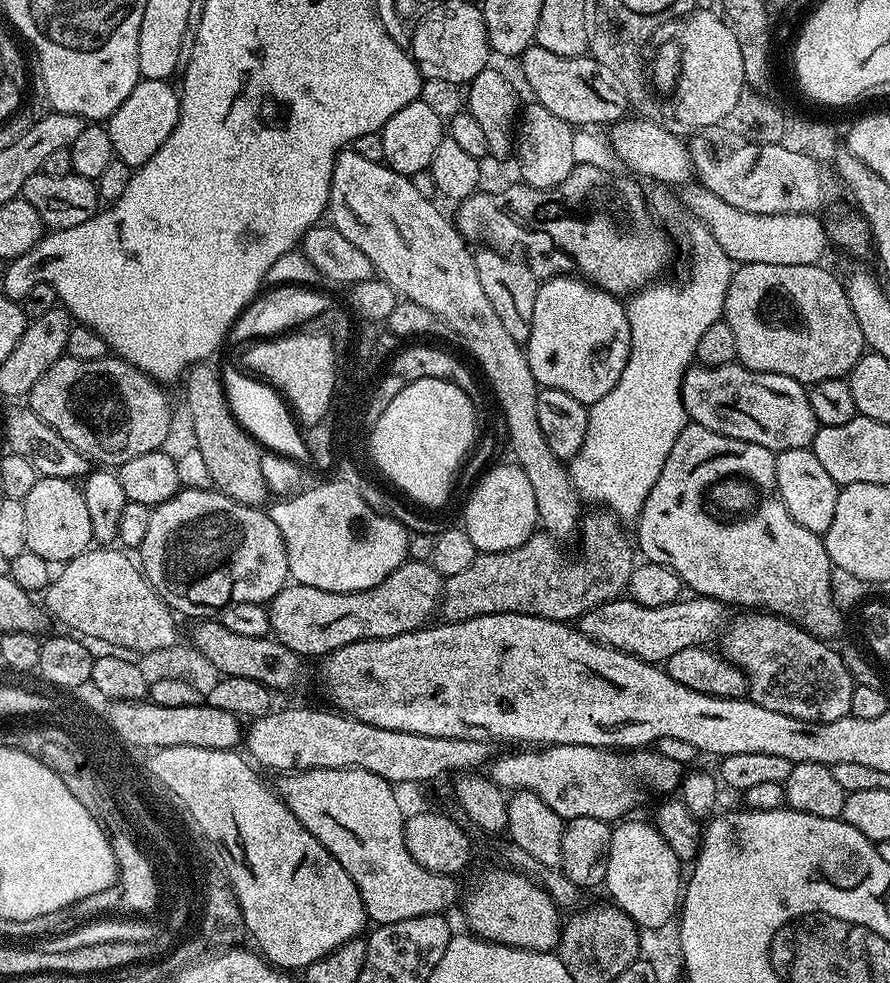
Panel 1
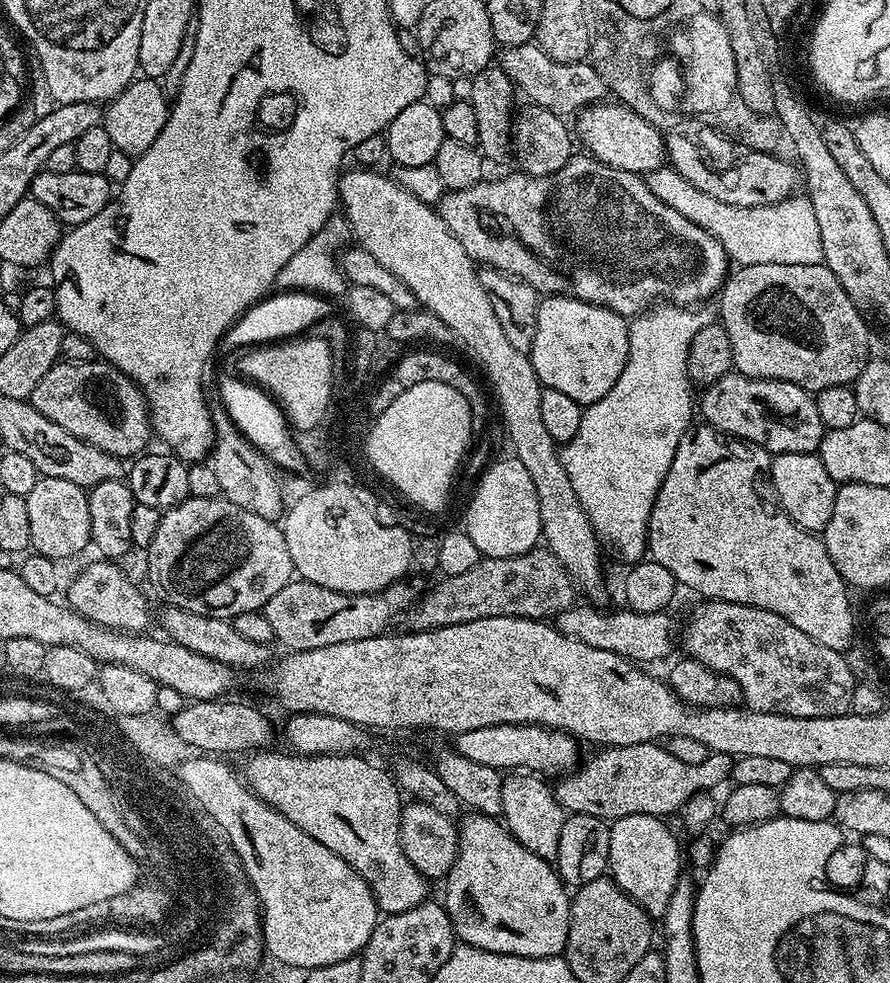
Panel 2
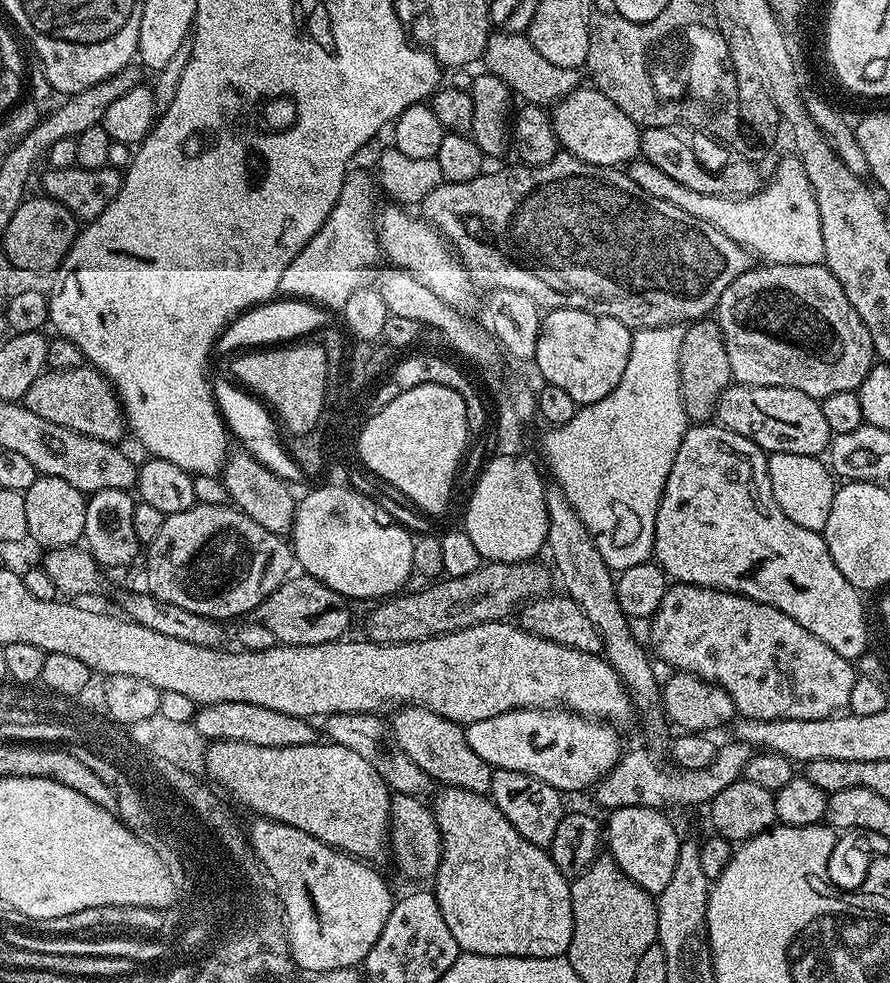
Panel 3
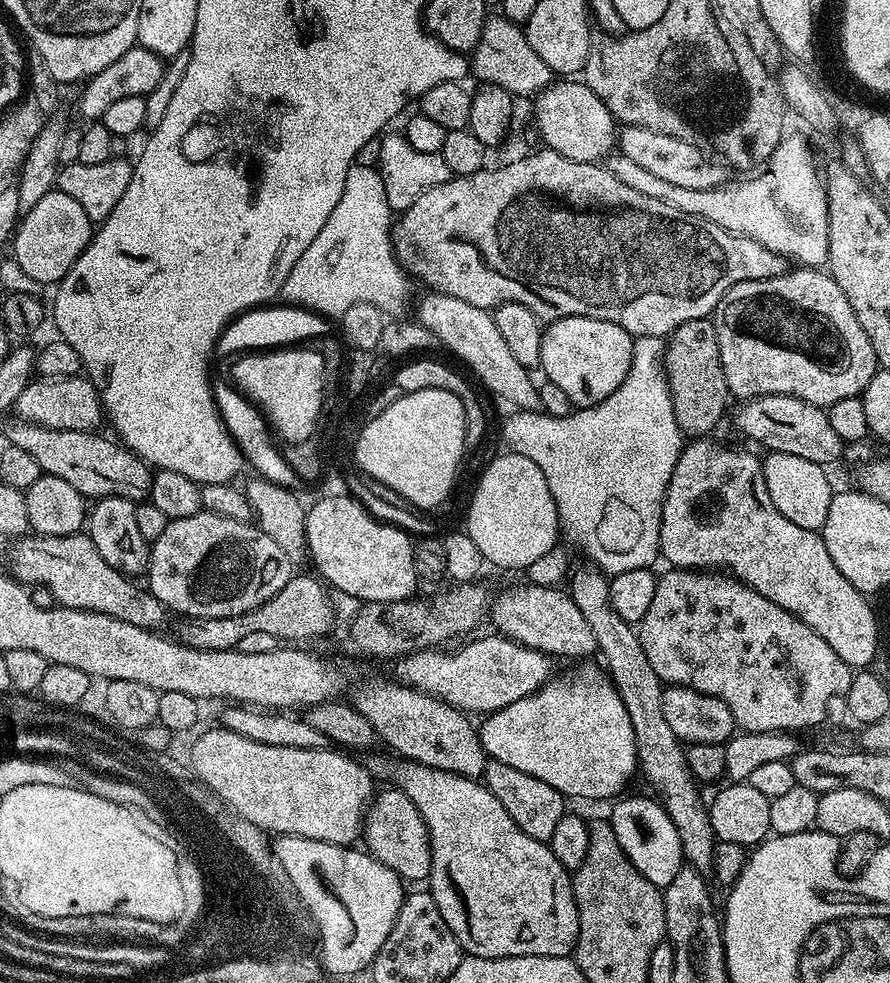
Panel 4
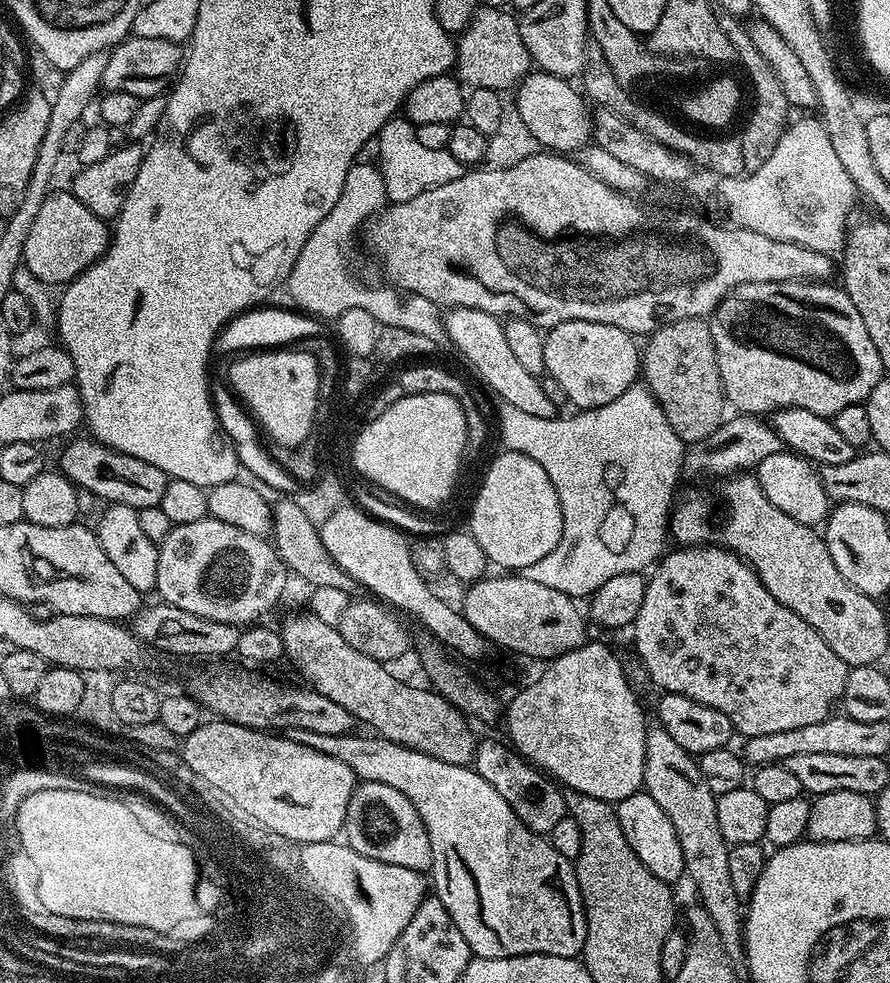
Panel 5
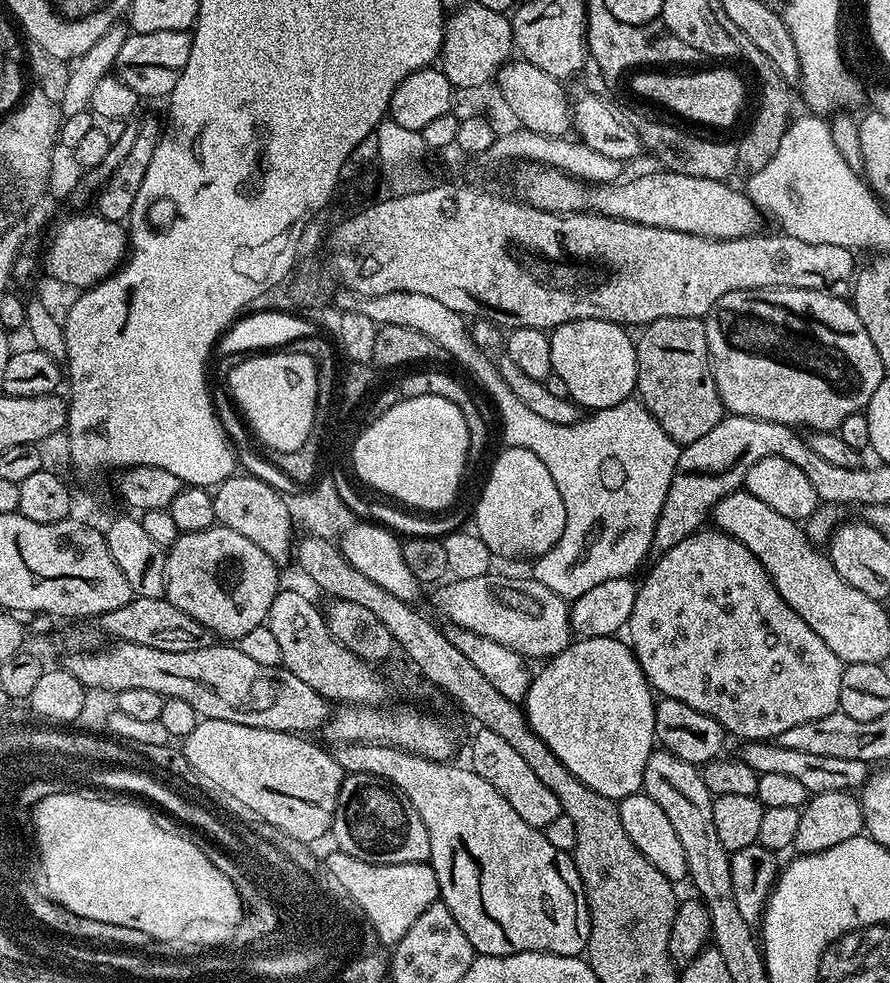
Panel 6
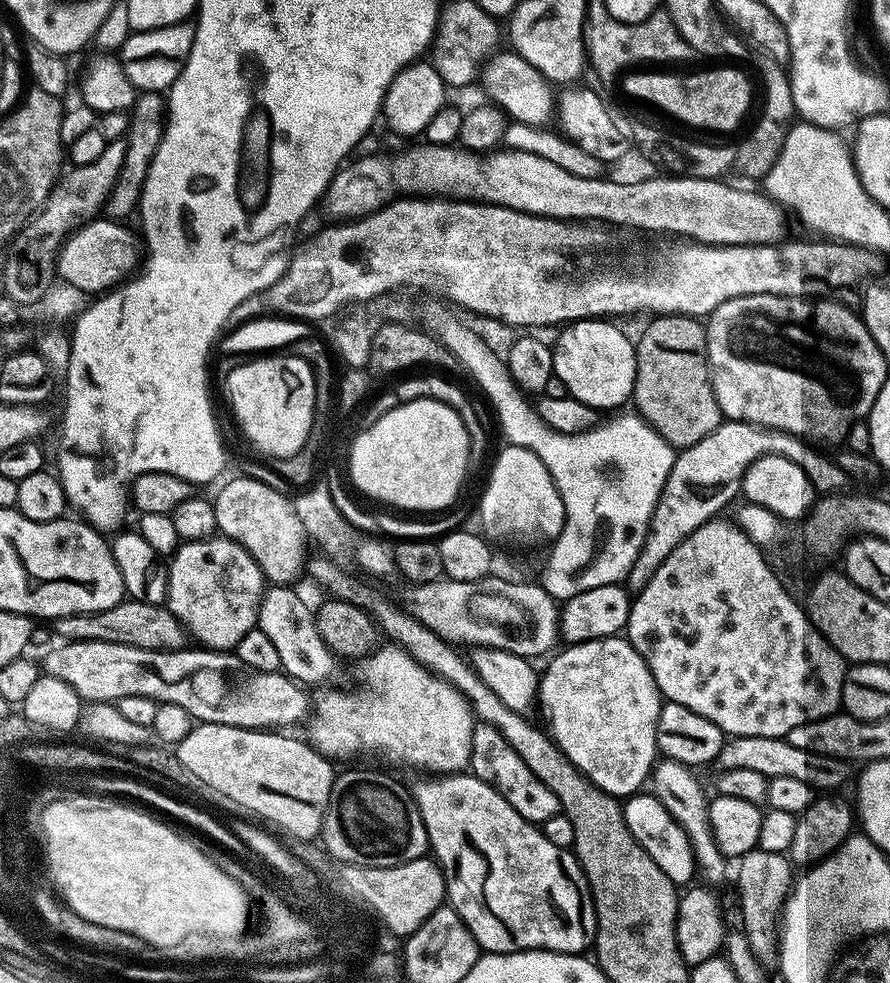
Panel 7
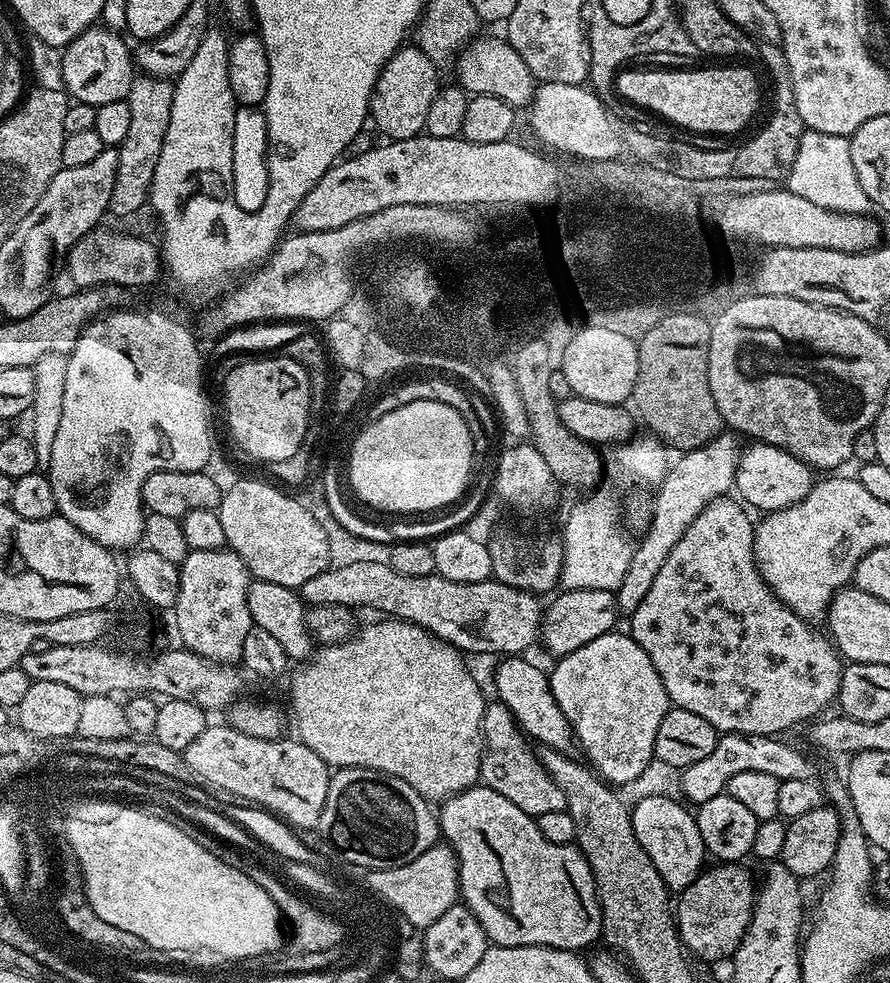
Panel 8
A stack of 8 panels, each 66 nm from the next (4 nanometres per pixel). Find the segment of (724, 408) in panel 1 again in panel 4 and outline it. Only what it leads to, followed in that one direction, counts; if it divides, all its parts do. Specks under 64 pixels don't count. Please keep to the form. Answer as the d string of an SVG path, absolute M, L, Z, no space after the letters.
M753 396L739 405L736 412L736 424L752 440L765 444L768 452L785 452L786 454L798 454L798 458L810 458L810 462L831 466L839 456L843 457L846 445L838 434L830 426L830 418L825 409L814 406L810 402L802 402L802 398L793 396Z

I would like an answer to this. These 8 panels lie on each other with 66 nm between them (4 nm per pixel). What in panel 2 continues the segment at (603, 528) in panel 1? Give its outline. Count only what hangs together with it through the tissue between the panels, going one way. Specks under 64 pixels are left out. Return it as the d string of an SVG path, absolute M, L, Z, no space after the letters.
M537 546L521 556L510 558L482 558L466 574L444 576L441 584L436 584L428 593L421 595L406 613L407 627L413 632L432 632L436 628L458 626L474 622L478 618L498 618L499 616L521 616L527 620L555 618L577 603L578 589L568 577L562 562L554 558L547 547Z

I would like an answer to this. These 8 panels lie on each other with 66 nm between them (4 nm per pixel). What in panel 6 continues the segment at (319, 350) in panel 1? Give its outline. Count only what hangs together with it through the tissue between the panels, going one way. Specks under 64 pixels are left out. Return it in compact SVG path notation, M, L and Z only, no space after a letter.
M272 350L267 354L252 354L245 358L240 366L230 370L226 383L228 383L226 388L231 399L240 416L246 421L253 437L257 436L273 453L301 450L306 438L311 434L311 426L315 420L316 395L318 394L316 367L309 356L291 350Z

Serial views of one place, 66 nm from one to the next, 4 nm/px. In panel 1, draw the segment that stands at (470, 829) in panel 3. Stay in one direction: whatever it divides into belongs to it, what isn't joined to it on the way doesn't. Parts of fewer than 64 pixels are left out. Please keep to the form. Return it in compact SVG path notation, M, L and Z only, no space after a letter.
M500 866L497 872L484 876L480 896L472 896L464 908L464 920L481 940L493 940L515 948L551 952L560 943L562 912L546 889L528 874Z

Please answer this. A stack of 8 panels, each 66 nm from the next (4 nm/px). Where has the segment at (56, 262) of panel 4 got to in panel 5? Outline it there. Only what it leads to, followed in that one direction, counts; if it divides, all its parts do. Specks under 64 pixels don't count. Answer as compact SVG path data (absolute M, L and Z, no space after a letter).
M49 191L42 206L38 206L38 214L34 214L34 222L30 222L22 264L43 284L66 286L108 249L110 228L105 221L90 214L90 210L86 210L86 206L82 206L82 202L78 202L71 191L56 191Z

